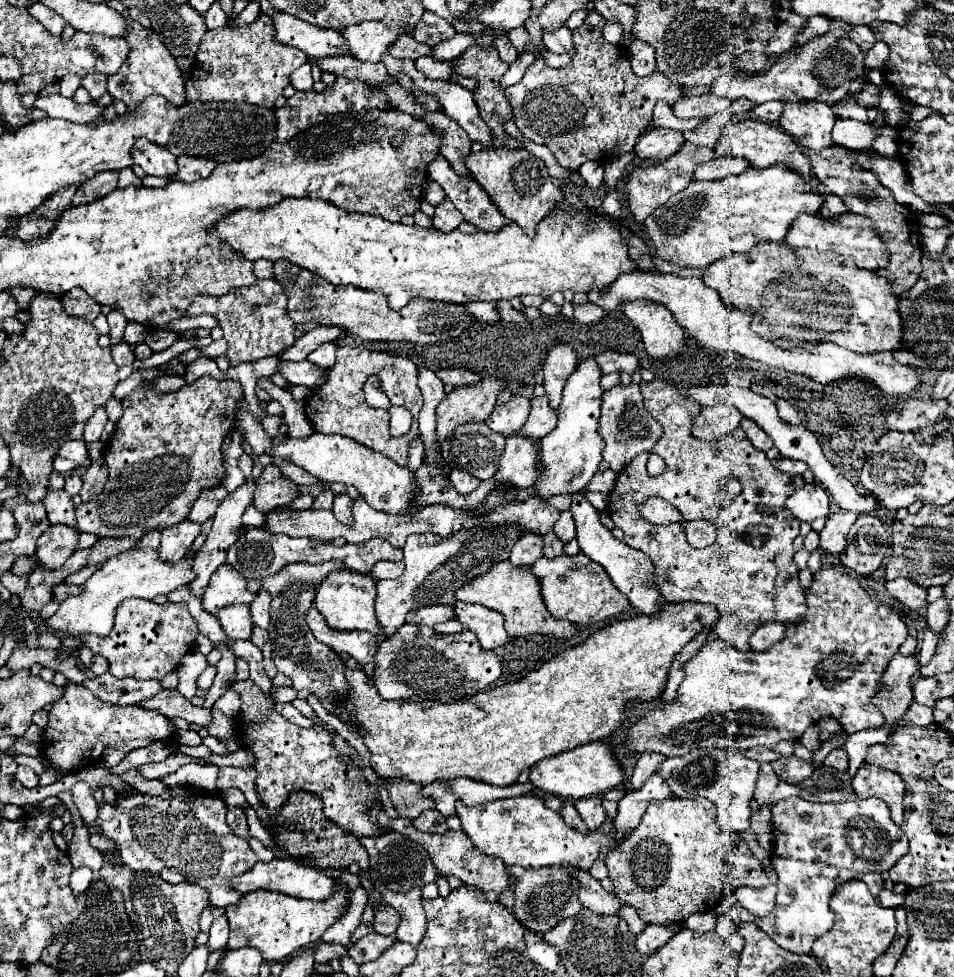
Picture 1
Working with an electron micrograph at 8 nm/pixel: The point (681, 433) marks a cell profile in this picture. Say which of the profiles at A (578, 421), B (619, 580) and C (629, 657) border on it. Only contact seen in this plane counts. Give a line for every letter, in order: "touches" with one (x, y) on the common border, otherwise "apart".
A: apart
B: touches (652, 569)
C: touches (697, 602)

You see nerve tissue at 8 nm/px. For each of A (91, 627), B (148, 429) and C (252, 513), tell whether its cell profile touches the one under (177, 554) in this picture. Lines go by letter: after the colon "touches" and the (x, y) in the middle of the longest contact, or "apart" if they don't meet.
A: touches (167, 560)
B: touches (174, 524)
C: apart

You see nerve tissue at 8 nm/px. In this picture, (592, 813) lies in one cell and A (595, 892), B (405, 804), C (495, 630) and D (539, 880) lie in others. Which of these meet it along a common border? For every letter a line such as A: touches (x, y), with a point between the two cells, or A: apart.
A: apart
B: apart
C: apart
D: apart

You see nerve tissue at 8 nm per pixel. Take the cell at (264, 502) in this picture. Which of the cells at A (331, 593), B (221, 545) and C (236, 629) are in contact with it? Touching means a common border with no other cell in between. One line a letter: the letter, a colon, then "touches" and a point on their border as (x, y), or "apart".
A: apart
B: touches (253, 491)
C: apart

